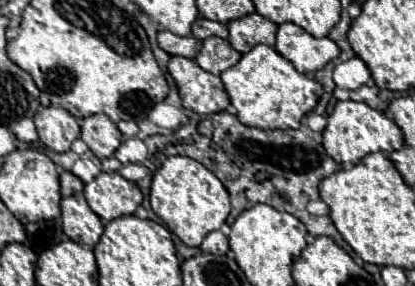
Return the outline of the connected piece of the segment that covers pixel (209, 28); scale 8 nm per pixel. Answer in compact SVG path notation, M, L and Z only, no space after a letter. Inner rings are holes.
M199 16L193 26L191 26L191 32L195 38L199 40L205 40L209 36L219 36L219 38L227 38L229 32L227 32L227 24L223 22L213 22L213 20L207 20L203 16Z

